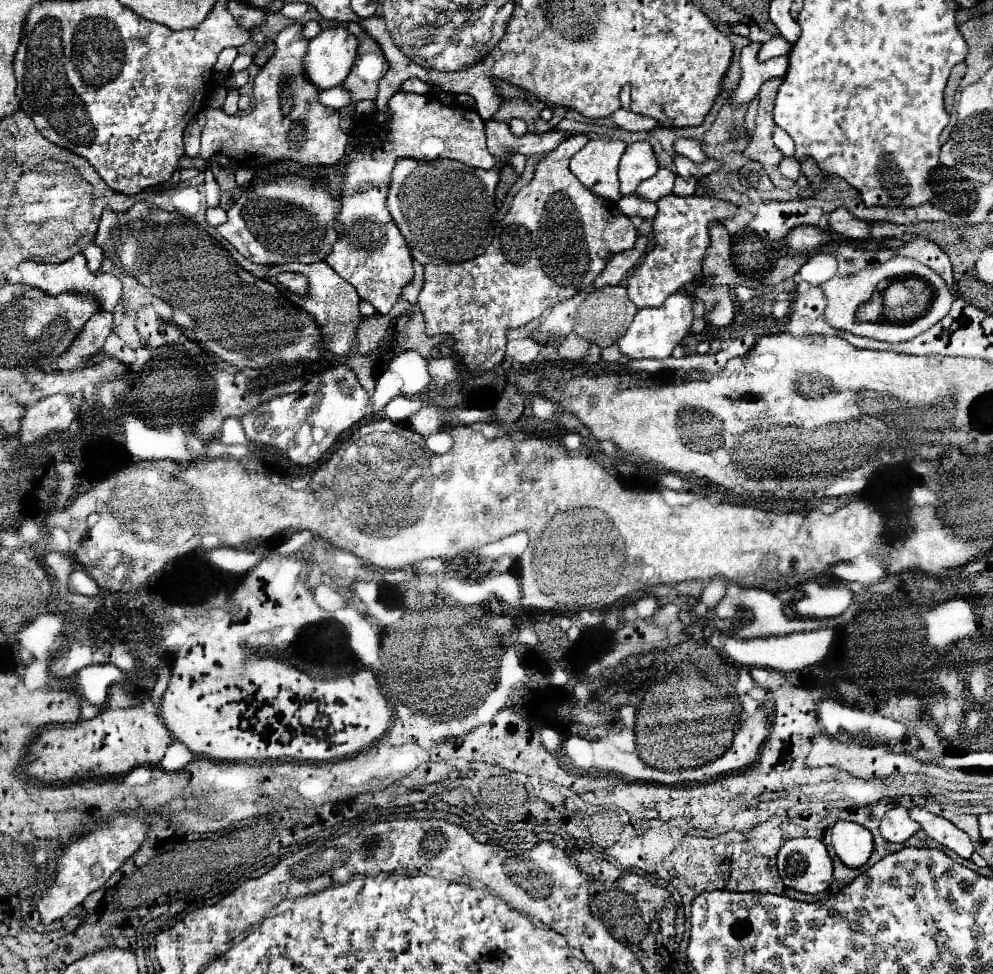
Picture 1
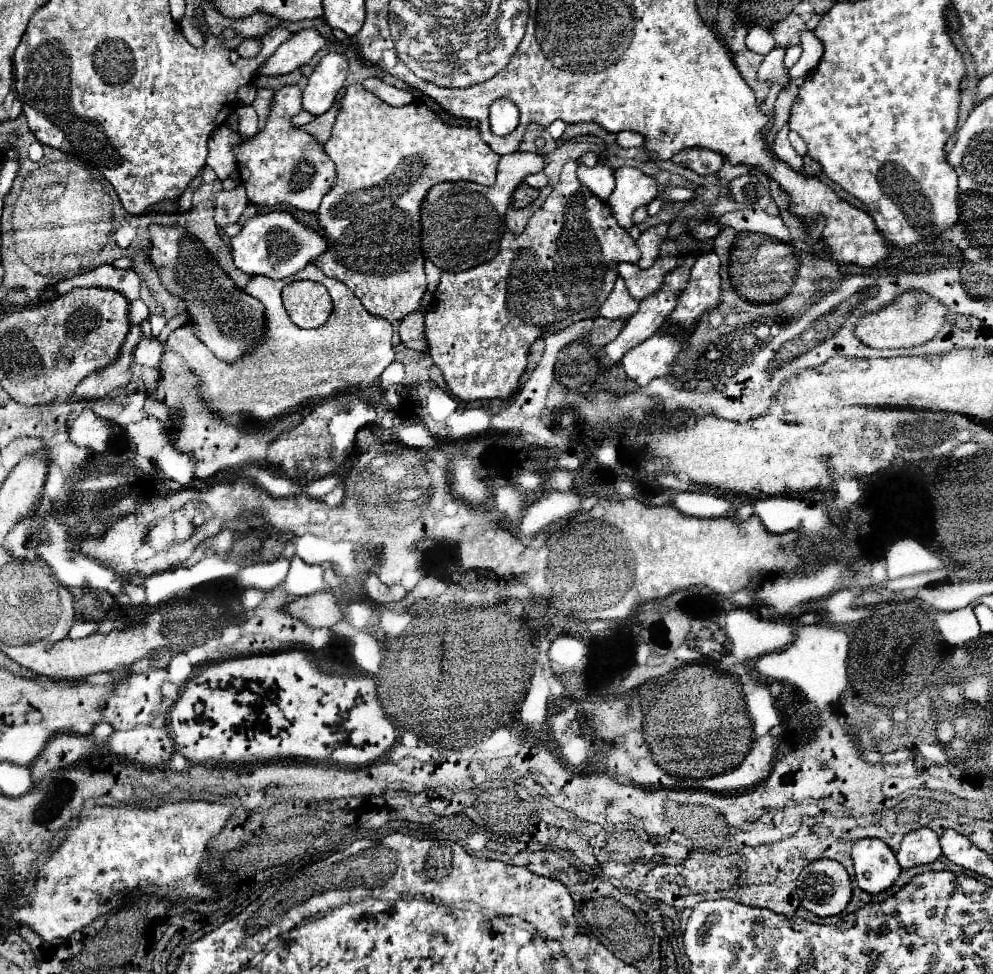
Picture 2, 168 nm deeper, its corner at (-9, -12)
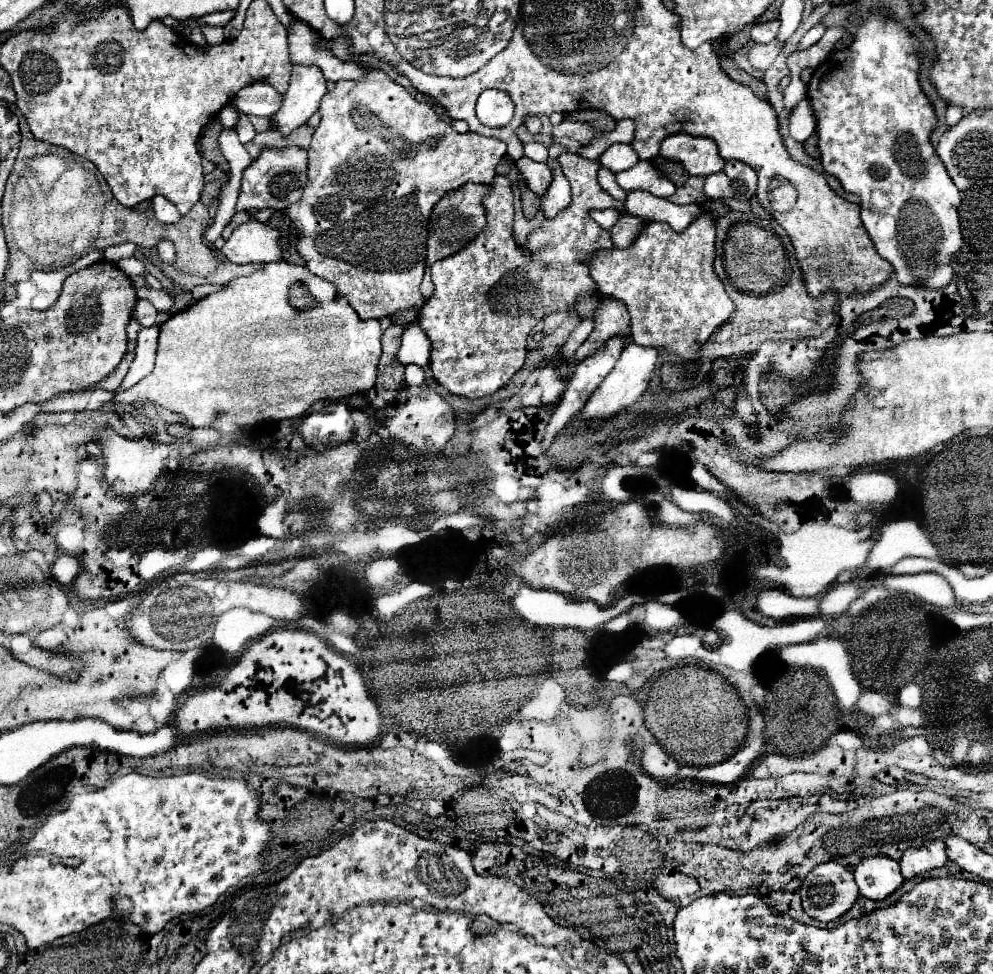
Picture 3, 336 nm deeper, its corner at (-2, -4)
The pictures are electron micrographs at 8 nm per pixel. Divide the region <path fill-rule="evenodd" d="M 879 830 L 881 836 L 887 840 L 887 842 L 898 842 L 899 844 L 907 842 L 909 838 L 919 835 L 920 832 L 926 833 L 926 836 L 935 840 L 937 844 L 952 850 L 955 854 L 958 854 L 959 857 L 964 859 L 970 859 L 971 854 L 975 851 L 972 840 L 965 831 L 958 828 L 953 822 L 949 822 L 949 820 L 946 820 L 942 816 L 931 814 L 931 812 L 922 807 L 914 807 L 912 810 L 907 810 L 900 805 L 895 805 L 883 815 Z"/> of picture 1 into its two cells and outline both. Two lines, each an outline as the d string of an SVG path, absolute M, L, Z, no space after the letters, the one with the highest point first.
M895 805L883 815L879 830L887 842L901 844L907 842L912 836L919 835L921 826L912 820L907 809Z
M914 807L908 810L912 820L921 826L921 832L935 840L944 848L952 850L959 857L970 859L975 851L971 838L968 834L958 828L953 822L949 822L942 816L931 814L925 808Z

